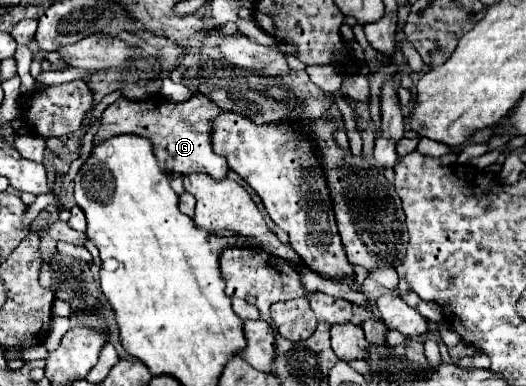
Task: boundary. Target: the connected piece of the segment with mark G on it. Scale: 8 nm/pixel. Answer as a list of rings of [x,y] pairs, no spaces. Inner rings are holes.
[[[194,94],[190,100],[172,104],[164,100],[162,96],[152,96],[148,100],[128,100],[118,98],[114,104],[110,104],[102,114],[102,126],[94,136],[94,144],[100,140],[106,140],[116,134],[138,134],[144,138],[150,138],[154,144],[154,154],[158,156],[162,172],[170,174],[194,174],[194,172],[206,172],[216,180],[222,180],[228,172],[228,164],[222,156],[214,154],[210,148],[210,120],[220,112],[220,108],[206,100],[202,94]]]

